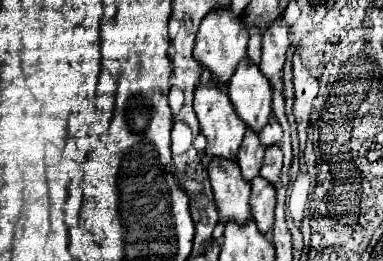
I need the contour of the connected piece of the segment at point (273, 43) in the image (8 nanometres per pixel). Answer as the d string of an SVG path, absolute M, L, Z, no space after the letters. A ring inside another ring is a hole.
M283 18L273 22L263 32L263 58L259 64L259 70L263 76L273 82L283 72L285 64L285 52L289 50L289 28L283 26Z

